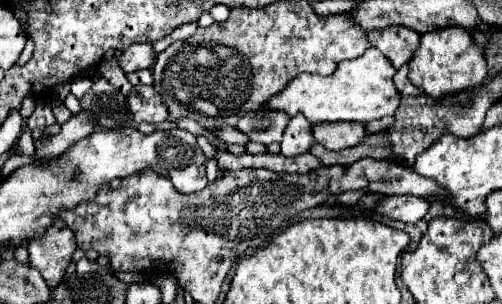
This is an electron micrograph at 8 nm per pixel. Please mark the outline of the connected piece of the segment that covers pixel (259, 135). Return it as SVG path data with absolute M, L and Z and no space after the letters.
M259 107L255 111L249 111L243 115L235 129L249 137L249 141L257 141L263 145L279 143L283 137L283 131L289 123L289 115L283 111L275 111L269 107Z

